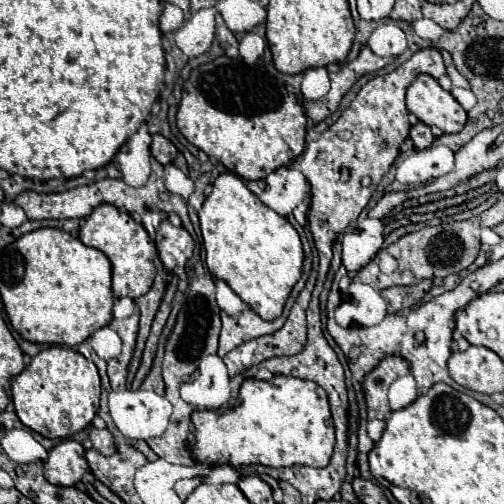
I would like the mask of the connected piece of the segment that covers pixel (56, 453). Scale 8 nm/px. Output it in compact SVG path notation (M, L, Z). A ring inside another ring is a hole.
M75 440L57 444L45 460L45 478L55 486L75 486L87 470L85 448Z

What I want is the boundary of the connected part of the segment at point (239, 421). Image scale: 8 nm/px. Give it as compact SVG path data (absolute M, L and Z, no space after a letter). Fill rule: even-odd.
M273 376L269 382L247 378L241 384L237 406L225 410L195 410L191 414L191 422L195 426L195 442L187 444L189 454L197 464L207 466L263 464L271 468L285 468L305 464L313 468L323 468L329 464L335 446L335 428L325 390L311 380L301 380L293 376Z

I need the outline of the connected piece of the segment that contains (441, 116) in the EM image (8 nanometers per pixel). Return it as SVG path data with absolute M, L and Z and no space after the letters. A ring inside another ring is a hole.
M419 74L407 88L407 108L423 124L437 126L447 134L461 132L467 122L463 106L429 74Z

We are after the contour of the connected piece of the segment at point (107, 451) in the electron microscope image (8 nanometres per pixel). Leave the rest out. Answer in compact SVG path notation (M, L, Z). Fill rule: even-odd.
M91 428L89 438L93 442L93 448L97 452L101 452L103 456L111 456L115 452L115 442L113 442L113 436L111 436L111 432L107 428L103 428L103 430Z

